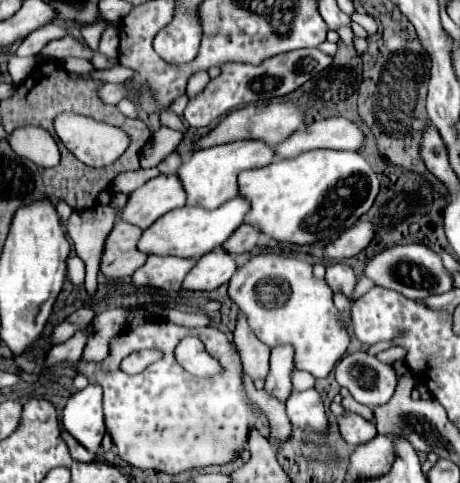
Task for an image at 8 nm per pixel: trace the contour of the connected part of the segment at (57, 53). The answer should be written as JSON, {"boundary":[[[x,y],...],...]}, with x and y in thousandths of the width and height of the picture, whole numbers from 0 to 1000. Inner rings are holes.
{"boundary":[[[133,77],[133,81],[115,81],[115,85],[107,85],[93,101],[89,101],[89,110],[85,110],[89,118],[98,118],[98,122],[141,122],[141,118],[193,118],[193,101],[189,97],[176,97],[176,89],[167,85],[167,81],[159,81],[159,77]]]}

